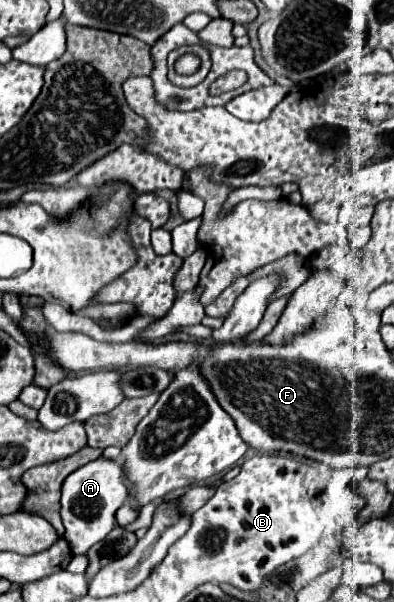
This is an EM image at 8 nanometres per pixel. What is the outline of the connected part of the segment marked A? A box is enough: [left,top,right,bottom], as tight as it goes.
[61,457,127,555]

